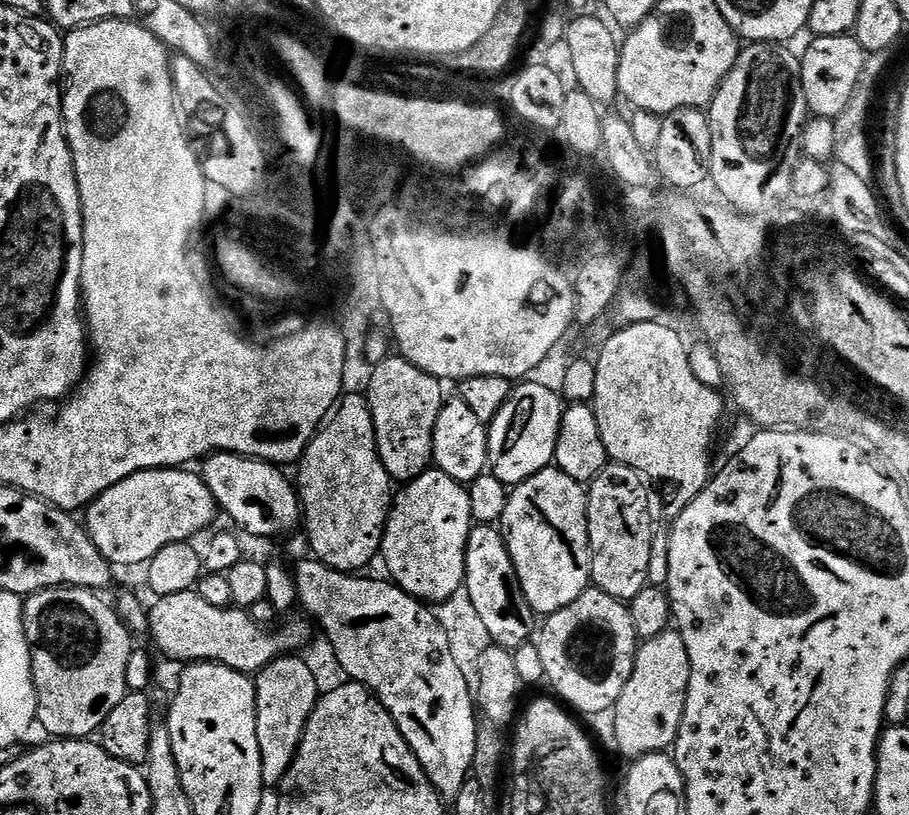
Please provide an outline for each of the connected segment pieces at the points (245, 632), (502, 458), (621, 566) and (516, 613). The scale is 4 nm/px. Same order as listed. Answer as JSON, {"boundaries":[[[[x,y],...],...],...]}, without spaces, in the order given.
{"boundaries":[[[[196,590],[161,596],[155,603],[148,612],[150,637],[162,655],[172,660],[181,660],[184,666],[207,662],[221,664],[245,674],[257,674],[282,654],[299,653],[299,648],[306,647],[312,636],[307,619],[286,625],[275,636],[268,632],[272,630],[257,624],[247,611],[235,606],[210,606],[210,602],[206,602],[206,598],[202,598]]],[[[520,382],[511,389],[509,398],[488,424],[488,468],[498,482],[515,486],[553,467],[558,446],[558,430],[566,407],[561,393],[544,384]]],[[[615,462],[609,463],[607,467],[603,469],[592,480],[592,483],[588,486],[588,537],[590,538],[590,550],[592,551],[592,584],[599,588],[600,591],[610,594],[616,600],[623,600],[625,602],[631,602],[635,596],[641,592],[644,588],[649,587],[650,580],[648,580],[648,571],[652,568],[652,543],[656,540],[656,512],[652,509],[652,492],[653,489],[648,487],[644,478],[640,473],[634,471],[633,468],[626,467],[624,464],[617,464]]],[[[476,524],[473,527],[466,550],[464,588],[470,602],[474,602],[474,610],[478,610],[486,630],[490,630],[495,647],[515,650],[537,635],[537,613],[532,611],[530,602],[526,602],[526,594],[518,582],[518,574],[510,558],[505,533],[496,524]]]]}

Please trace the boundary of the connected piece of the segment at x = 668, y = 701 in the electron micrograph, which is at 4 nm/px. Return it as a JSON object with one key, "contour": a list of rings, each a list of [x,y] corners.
{"contour":[[[669,630],[654,638],[643,641],[637,647],[634,670],[630,674],[630,682],[626,682],[626,690],[622,690],[622,698],[618,698],[612,720],[612,728],[616,731],[616,744],[620,752],[629,758],[650,755],[653,752],[667,753],[675,745],[676,735],[682,726],[682,714],[686,710],[686,694],[690,686],[690,654],[686,650],[686,642],[679,631]]]}

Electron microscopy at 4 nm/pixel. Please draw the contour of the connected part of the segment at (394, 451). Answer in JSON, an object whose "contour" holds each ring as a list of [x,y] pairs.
{"contour":[[[399,354],[389,355],[383,363],[373,367],[366,399],[372,408],[376,449],[382,458],[382,466],[386,466],[393,481],[417,480],[429,471],[434,460],[432,435],[438,414],[446,403],[444,388],[445,385],[436,377],[426,374]]]}

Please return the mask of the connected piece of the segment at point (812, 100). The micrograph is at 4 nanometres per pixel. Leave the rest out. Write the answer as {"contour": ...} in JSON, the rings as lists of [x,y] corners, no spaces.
{"contour":[[[855,35],[818,36],[809,52],[800,60],[802,70],[802,90],[806,90],[808,111],[813,117],[835,118],[847,110],[858,78],[861,77],[866,53]]]}

